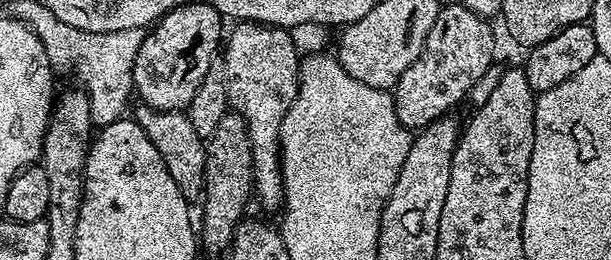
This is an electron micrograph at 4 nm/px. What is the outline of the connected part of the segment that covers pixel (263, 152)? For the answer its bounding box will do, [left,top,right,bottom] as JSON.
[221,23,301,210]

